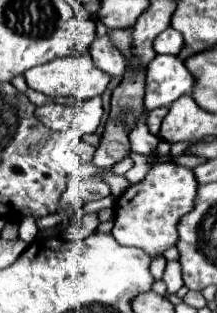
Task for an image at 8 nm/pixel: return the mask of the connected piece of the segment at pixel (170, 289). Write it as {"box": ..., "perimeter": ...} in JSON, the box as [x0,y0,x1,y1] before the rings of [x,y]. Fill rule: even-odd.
{"box":[163,261,183,295],"perimeter":[[[169,261],[167,263],[167,269],[165,269],[165,275],[163,275],[163,281],[167,285],[167,293],[169,295],[175,295],[181,287],[183,287],[183,279],[181,279],[181,267],[177,261]]]}

